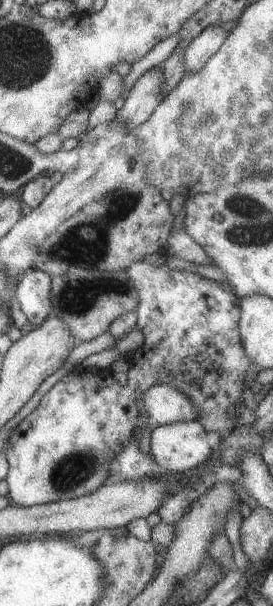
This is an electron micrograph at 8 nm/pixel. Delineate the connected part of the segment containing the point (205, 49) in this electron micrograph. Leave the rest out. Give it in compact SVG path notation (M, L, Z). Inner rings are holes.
M226 21L207 26L196 38L193 38L185 50L187 68L185 74L203 67L207 60L220 50L220 46L237 23L238 21Z

